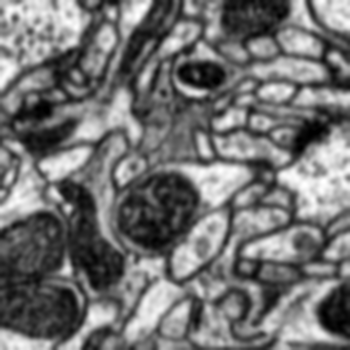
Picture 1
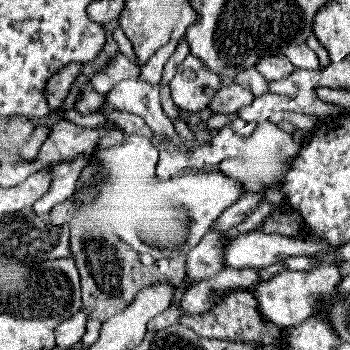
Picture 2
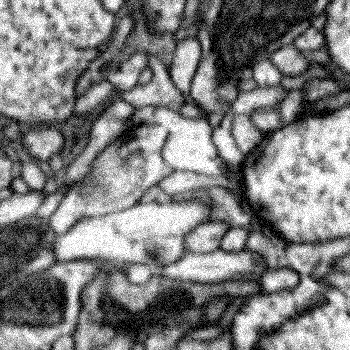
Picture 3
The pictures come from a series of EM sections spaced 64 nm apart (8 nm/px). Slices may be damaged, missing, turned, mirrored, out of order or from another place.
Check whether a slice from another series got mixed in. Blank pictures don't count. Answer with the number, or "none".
none

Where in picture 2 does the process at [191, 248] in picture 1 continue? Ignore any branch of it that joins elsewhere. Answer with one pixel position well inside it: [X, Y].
[204, 263]

